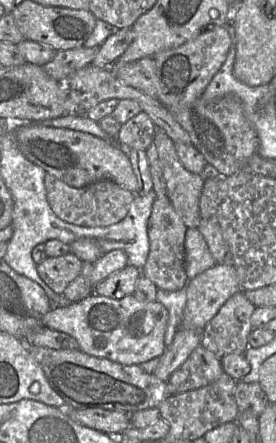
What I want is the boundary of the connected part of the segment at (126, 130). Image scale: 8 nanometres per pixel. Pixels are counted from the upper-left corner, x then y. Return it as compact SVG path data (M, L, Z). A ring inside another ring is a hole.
M141 111L122 125L117 142L136 150L146 150L154 141L155 125L149 116Z

